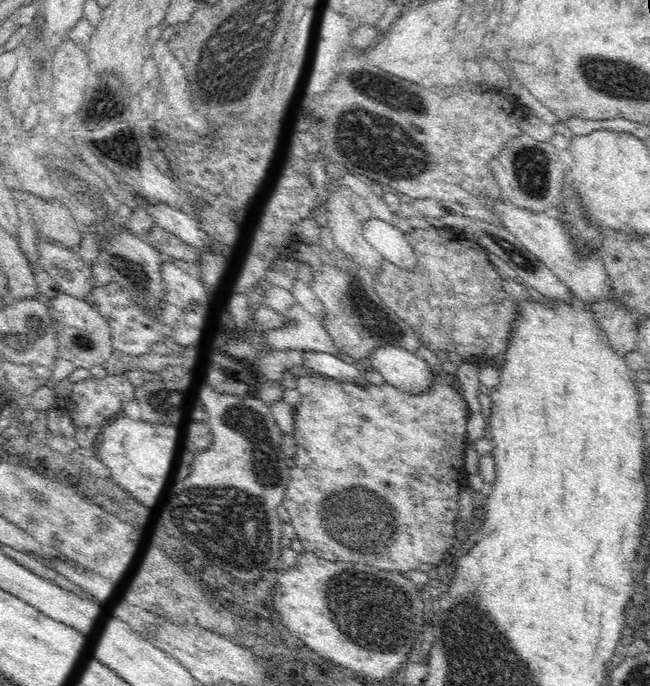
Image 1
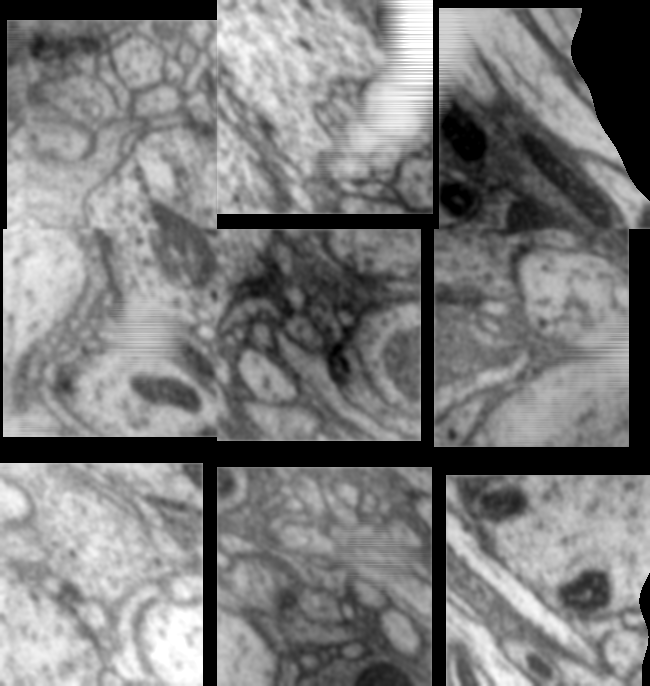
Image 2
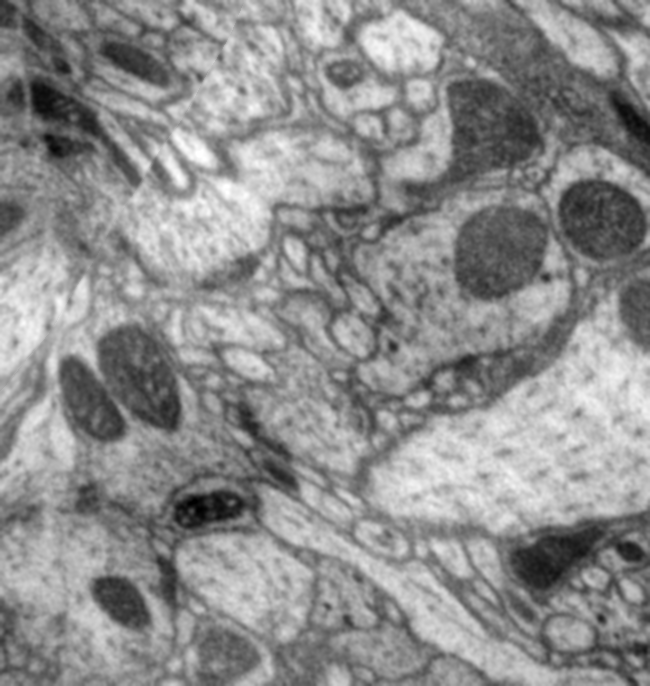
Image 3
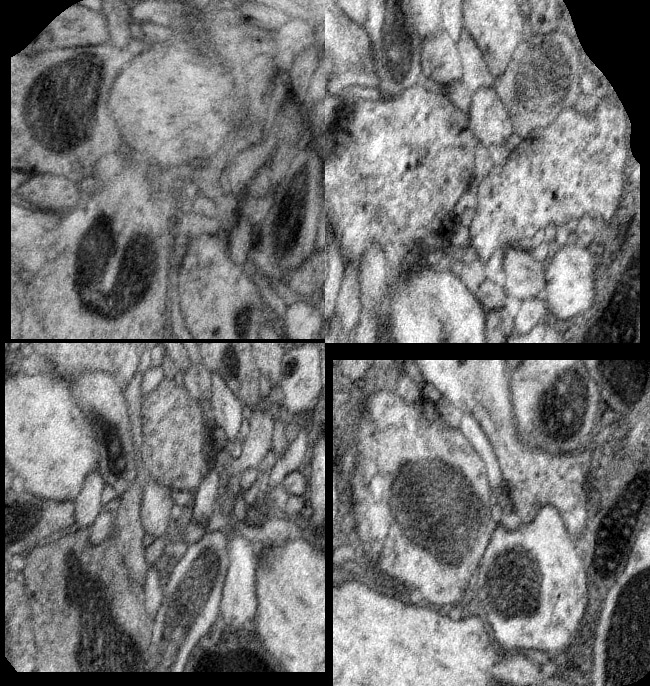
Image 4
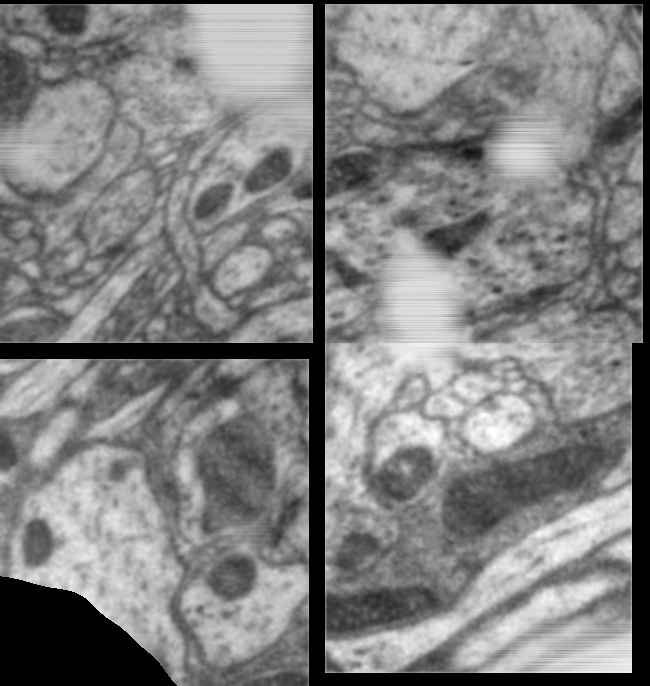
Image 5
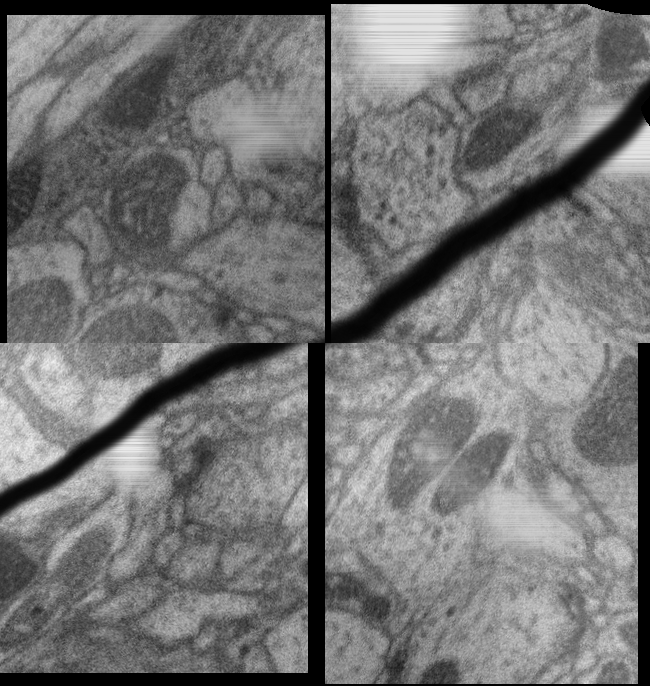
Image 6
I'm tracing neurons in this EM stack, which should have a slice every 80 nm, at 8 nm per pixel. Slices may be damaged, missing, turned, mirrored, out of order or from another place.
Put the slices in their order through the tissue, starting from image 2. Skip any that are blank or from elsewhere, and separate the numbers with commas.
2, 5, 4, 6, 3, 1

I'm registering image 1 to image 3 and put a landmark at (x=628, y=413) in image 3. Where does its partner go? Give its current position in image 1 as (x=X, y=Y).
(x=530, y=605)

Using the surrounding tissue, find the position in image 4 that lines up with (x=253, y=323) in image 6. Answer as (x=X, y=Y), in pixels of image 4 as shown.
(x=407, y=383)

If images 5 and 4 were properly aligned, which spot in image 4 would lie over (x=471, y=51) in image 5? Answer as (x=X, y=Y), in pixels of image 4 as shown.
(x=255, y=60)

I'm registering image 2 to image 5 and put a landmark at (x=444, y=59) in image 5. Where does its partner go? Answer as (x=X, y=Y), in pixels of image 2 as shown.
(x=18, y=266)

